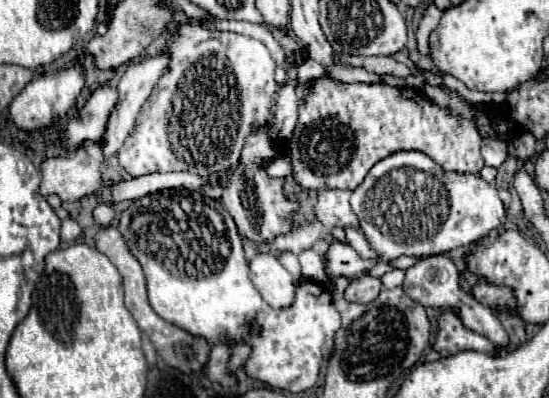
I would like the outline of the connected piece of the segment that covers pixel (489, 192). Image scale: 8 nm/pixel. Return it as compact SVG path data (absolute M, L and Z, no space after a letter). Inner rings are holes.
M396 151L378 161L360 187L352 191L350 205L360 221L366 241L378 257L362 259L348 243L334 239L324 255L330 279L346 277L352 281L366 275L380 261L392 261L400 255L444 255L456 247L472 245L492 229L498 229L506 215L494 183L484 181L480 175L444 171L422 151Z

